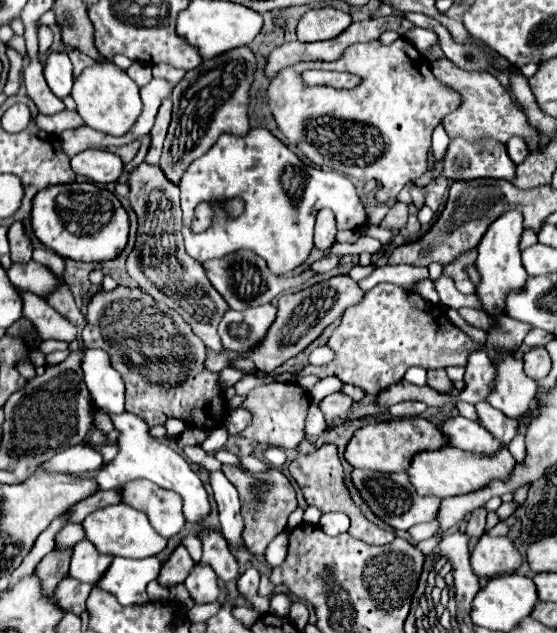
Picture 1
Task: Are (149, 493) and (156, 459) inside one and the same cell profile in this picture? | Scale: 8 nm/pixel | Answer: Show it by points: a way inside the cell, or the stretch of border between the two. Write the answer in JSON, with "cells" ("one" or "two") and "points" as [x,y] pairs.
{"cells":"two","points":[[120,489],[124,484],[131,481],[146,479],[150,480],[151,483],[157,484],[160,488],[174,491],[182,499],[185,521]]}

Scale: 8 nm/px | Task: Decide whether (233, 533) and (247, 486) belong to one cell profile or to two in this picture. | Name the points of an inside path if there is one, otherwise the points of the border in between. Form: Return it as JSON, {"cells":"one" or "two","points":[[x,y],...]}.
{"cells":"two","points":[[223,471],[226,478],[238,491],[241,513],[245,522],[245,528],[242,532],[245,546]]}

